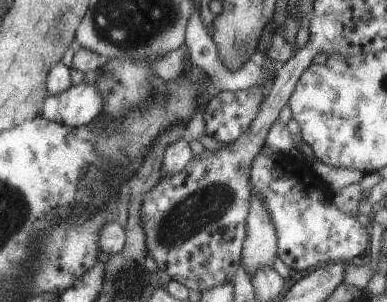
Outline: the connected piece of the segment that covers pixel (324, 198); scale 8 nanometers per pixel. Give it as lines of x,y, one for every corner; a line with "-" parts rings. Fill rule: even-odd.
264,146
260,149
251,163
249,183
254,191
262,195
264,207
268,209
272,226
276,235
277,257
286,265
288,270
306,271
310,267
317,267
319,263
343,263
350,259
361,261
361,255
369,246
369,227
364,227
355,217
342,213
334,205
330,205
331,190
317,180
310,171
310,162
296,154
268,153

